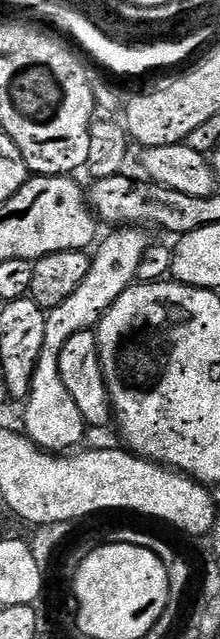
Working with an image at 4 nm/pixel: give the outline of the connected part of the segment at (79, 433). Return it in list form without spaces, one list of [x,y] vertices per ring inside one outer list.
[[[114,228],[109,233],[106,239],[103,237],[97,243],[93,251],[90,271],[88,276],[84,276],[84,284],[80,284],[80,288],[76,288],[76,292],[72,292],[72,296],[68,296],[64,304],[52,308],[46,315],[44,346],[35,366],[30,392],[24,399],[26,411],[22,414],[21,429],[27,438],[47,452],[70,452],[81,447],[82,437],[88,431],[88,423],[84,416],[80,416],[80,408],[76,408],[76,400],[72,400],[72,392],[68,392],[60,376],[60,364],[65,355],[62,353],[77,334],[82,334],[85,330],[93,331],[102,318],[102,313],[112,308],[112,304],[120,300],[129,286],[135,285],[137,269],[140,268],[148,247],[148,234],[145,230]]]

